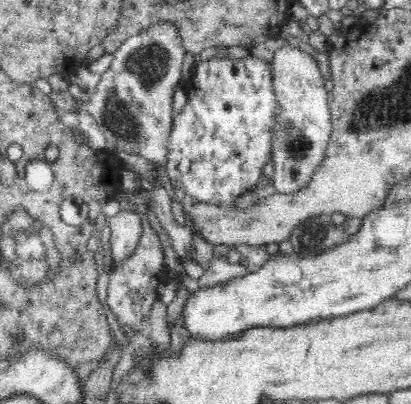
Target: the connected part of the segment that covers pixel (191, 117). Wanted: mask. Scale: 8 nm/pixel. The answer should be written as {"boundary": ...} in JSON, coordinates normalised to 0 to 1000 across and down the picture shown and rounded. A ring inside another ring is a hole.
{"boundary":[[[555,131],[545,141],[523,136],[511,149],[482,149],[474,153],[477,173],[472,173],[472,188],[467,188],[455,210],[450,210],[450,225],[455,233],[453,257],[438,277],[421,285],[418,312],[411,322],[411,339],[406,351],[406,379],[401,381],[401,399],[397,401],[397,426],[406,431],[423,463],[440,465],[450,473],[450,480],[477,493],[482,500],[501,502],[509,507],[545,507],[567,510],[574,500],[574,490],[584,480],[599,480],[599,475],[613,475],[623,470],[623,460],[633,460],[637,450],[637,436],[642,436],[642,411],[662,401],[662,342],[667,342],[667,307],[672,307],[672,292],[676,292],[676,277],[681,277],[681,260],[676,260],[676,240],[667,233],[667,186],[662,186],[662,153],[642,149],[637,139],[618,139],[606,131],[594,144],[574,144],[574,139],[560,139]]]}

